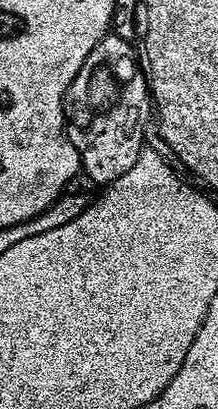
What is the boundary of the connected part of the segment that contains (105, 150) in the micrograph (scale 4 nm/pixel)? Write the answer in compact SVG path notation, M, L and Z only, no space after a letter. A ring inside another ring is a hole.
M106 35L93 48L91 55L87 55L83 67L79 67L79 75L75 75L71 87L65 92L65 119L69 138L75 151L79 151L84 176L98 181L98 186L101 187L131 171L146 144L145 124L149 121L149 115L151 119L149 83L138 58L137 61L133 58L133 47L122 37ZM103 68L108 69L111 76L116 78L119 92L112 105L98 111L89 98L89 84L92 73Z

